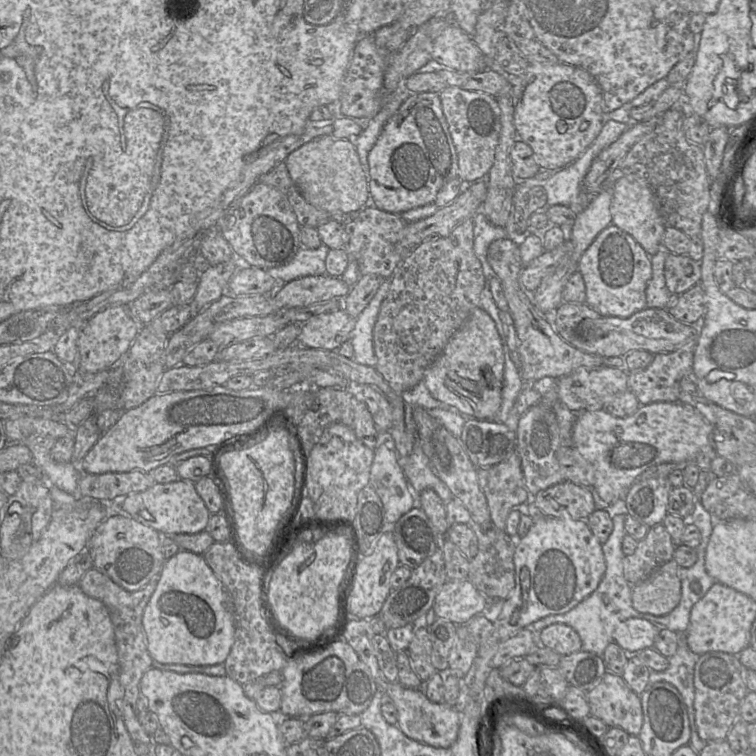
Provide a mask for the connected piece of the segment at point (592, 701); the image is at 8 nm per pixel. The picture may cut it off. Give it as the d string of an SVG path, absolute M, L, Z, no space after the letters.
M607 671L599 684L586 693L590 715L602 720L609 728L618 727L629 735L638 736L643 724L641 695L636 694L622 676Z

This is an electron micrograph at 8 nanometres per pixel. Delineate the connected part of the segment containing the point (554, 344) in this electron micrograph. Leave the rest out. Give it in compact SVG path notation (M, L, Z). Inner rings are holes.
M505 237L493 241L487 250L487 261L500 280L509 306L509 311L518 336L520 354L520 375L525 385L531 385L543 378L557 380L579 367L597 368L603 365L603 357L582 351L564 341L555 330L551 320L541 313L530 301L530 292L522 287L520 273L523 264L519 245Z

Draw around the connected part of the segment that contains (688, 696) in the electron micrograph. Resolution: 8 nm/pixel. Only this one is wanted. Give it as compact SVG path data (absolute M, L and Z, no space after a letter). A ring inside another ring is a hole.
M686 633L680 634L680 644L675 654L669 657L669 666L662 672L650 672L648 686L657 682L668 682L675 686L683 697L687 707L691 737L690 746L699 754L705 747L697 732L695 722L695 687L694 687L694 668L699 655L693 653L686 639Z

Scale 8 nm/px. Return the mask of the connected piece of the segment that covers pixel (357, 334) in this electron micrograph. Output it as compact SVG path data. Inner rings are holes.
M382 280L376 295L356 319L355 328L351 332L349 341L353 346L353 360L358 364L373 368L377 365L377 357L373 347L373 329L381 305L390 288L389 280Z

